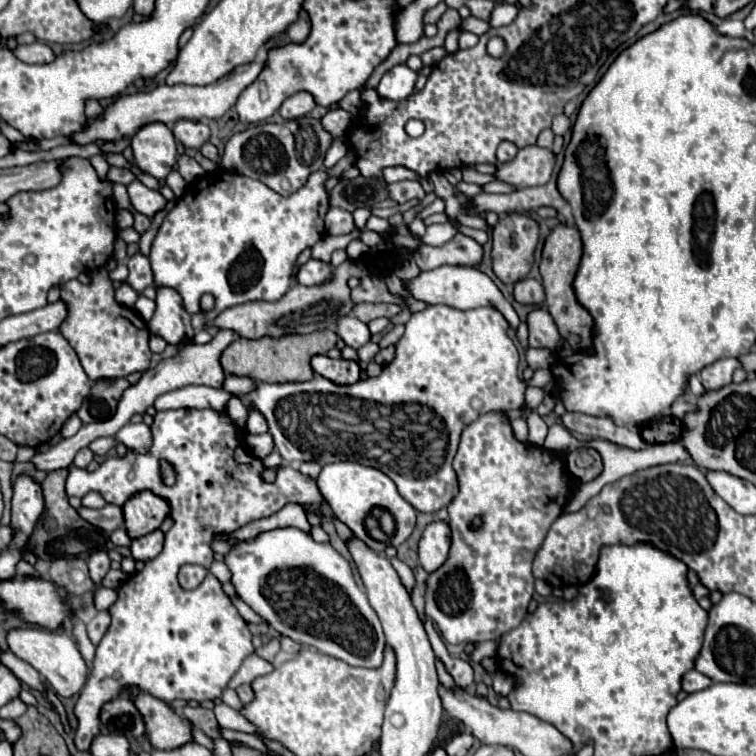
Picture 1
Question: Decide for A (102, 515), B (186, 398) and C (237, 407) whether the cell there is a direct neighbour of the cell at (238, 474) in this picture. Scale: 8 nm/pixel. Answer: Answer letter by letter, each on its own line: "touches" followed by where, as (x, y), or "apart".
A: touches (115, 504)
B: touches (192, 408)
C: touches (234, 423)

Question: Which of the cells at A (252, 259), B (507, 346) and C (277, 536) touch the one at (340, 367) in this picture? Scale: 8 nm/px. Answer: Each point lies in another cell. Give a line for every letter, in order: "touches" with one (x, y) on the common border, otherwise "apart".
A: apart
B: touches (335, 382)
C: apart

